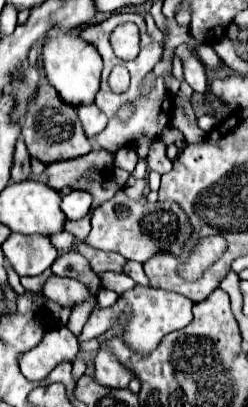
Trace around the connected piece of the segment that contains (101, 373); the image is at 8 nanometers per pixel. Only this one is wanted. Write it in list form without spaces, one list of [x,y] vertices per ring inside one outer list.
[[[100,349],[96,355],[96,379],[102,385],[108,387],[128,387],[128,383],[134,379],[132,371],[126,369],[108,349]]]

